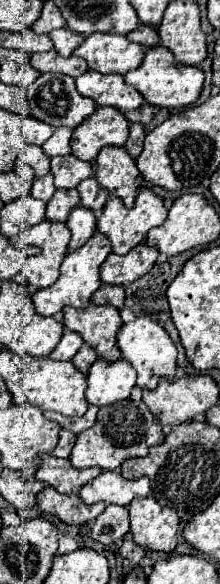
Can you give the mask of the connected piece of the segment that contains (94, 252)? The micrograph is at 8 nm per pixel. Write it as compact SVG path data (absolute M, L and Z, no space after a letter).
M95 233L81 249L71 251L63 265L61 265L61 277L55 285L39 289L33 295L33 303L39 315L55 315L59 313L63 307L71 305L71 307L87 307L91 303L91 295L101 287L101 277L99 277L99 267L101 263L107 259L107 255L111 253L111 245L107 237L101 237L101 233Z

